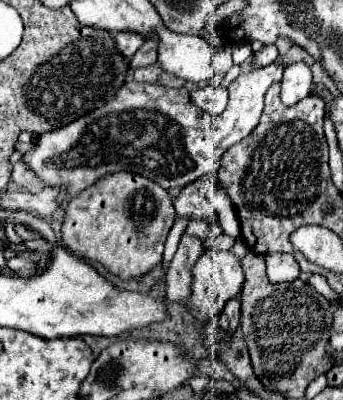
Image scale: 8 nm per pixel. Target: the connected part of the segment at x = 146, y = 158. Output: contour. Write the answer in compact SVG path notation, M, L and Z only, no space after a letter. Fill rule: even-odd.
M273 62L265 68L241 74L229 84L229 102L219 116L199 110L191 102L187 88L127 80L115 100L107 102L103 108L81 116L65 128L39 134L33 148L23 154L23 162L45 184L67 186L67 202L97 178L119 170L139 172L165 190L183 188L205 174L217 174L221 154L251 134L263 112L265 92L271 84L281 82L283 70L285 64Z

